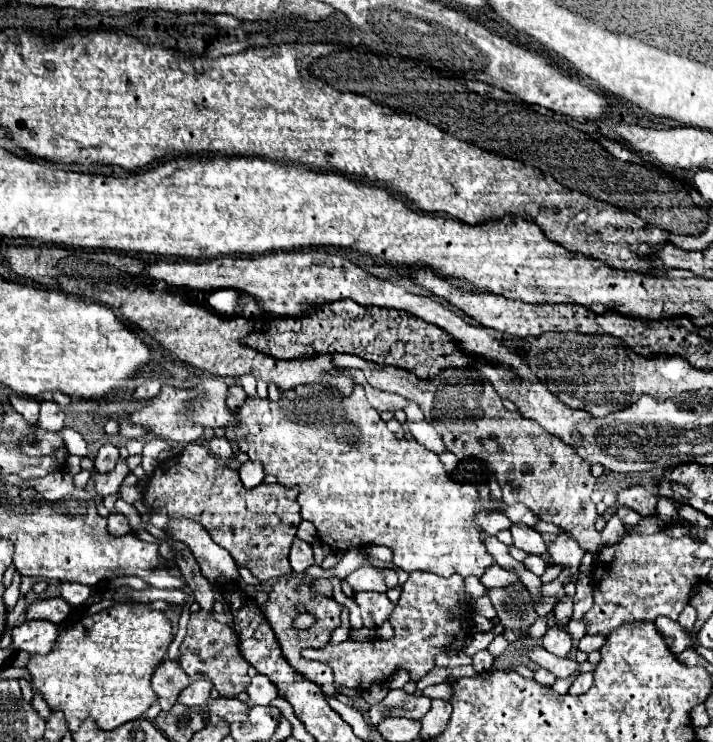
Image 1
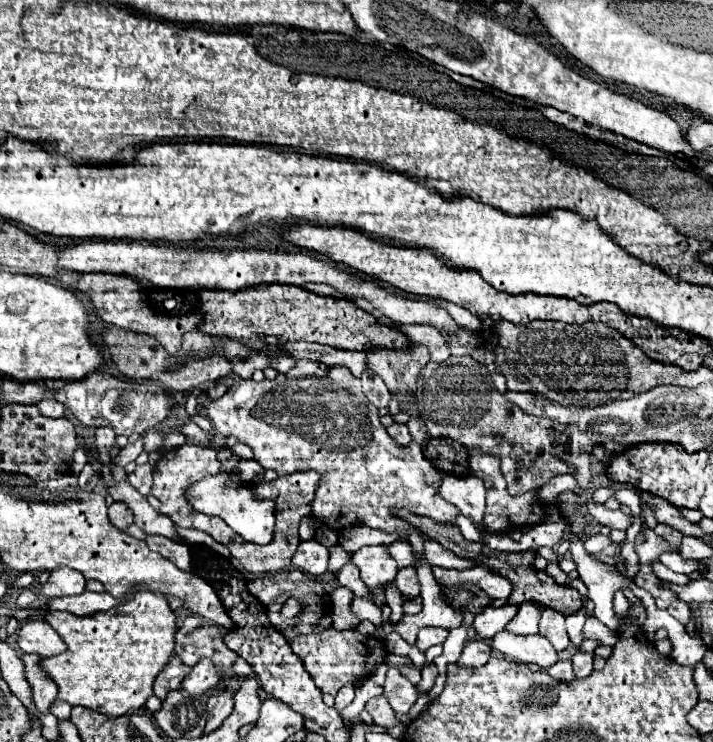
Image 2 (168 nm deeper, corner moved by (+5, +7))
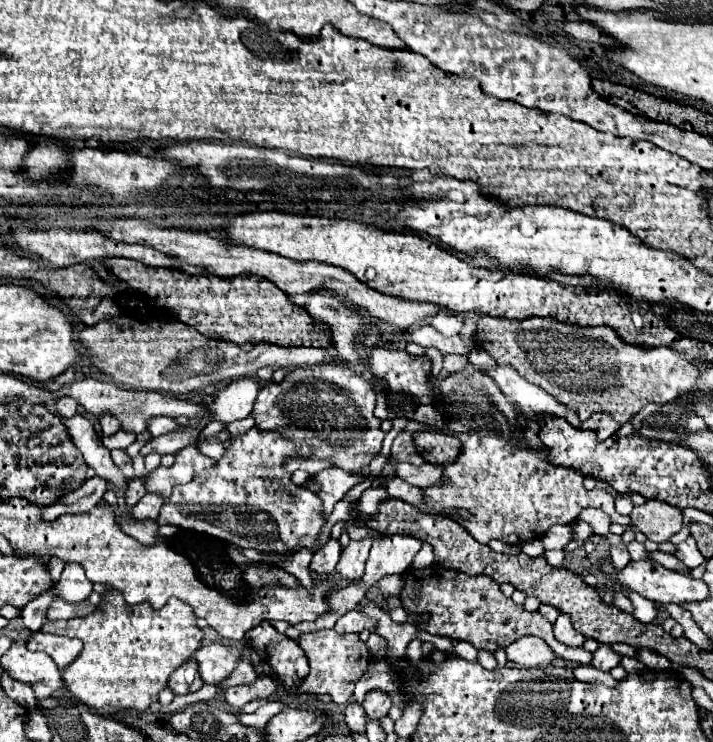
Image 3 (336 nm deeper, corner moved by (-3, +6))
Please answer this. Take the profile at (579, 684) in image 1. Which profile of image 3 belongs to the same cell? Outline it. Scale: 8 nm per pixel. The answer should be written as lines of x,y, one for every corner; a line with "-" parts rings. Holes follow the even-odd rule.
599,646
599,650
593,654
593,666
599,670
611,670
621,664
621,654
611,650
611,646

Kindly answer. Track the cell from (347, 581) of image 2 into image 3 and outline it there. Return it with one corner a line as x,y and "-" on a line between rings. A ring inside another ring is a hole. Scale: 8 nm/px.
363,538
363,540
351,540
347,548
343,548
339,564
337,564
337,572
341,574
341,578
349,580
349,582
359,582
363,572
365,572
365,560
371,548
371,538

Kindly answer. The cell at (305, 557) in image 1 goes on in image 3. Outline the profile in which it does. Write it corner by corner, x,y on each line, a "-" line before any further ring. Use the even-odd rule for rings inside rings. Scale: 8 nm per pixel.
331,538
321,550
317,550
313,554
311,570
317,572
317,574
331,574
331,572
335,572
335,566
339,562
339,554
341,554
341,544

